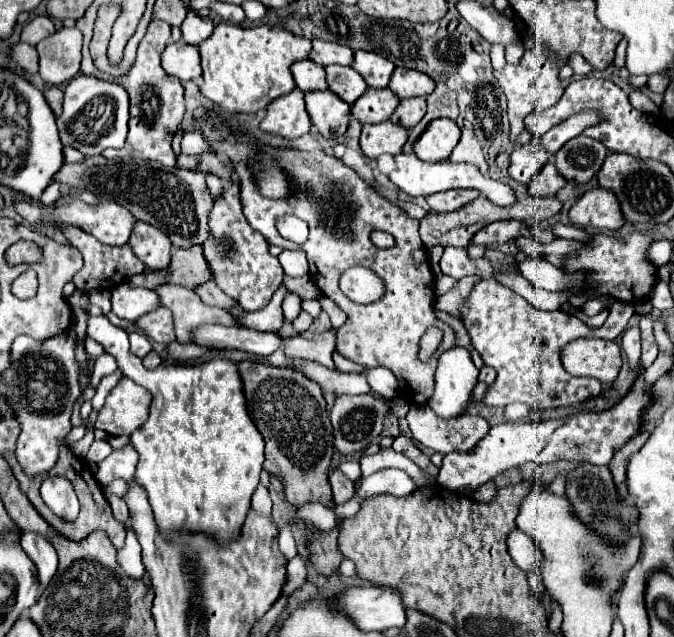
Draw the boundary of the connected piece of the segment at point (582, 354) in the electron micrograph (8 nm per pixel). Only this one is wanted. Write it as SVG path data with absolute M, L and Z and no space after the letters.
M584 337L570 341L562 353L562 367L574 377L594 377L604 385L614 383L622 367L620 345L616 341Z

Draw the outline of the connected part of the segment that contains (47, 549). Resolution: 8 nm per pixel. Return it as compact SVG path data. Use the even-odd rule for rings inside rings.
M22 533L22 549L28 553L28 557L34 561L38 569L38 581L40 581L40 591L42 591L56 573L58 557L54 553L54 547L42 535Z

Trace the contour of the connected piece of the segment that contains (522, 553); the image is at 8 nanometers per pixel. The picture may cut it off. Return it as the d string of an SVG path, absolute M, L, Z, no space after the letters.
M518 528L509 534L507 547L514 563L524 571L538 567L542 561L542 553L536 543Z

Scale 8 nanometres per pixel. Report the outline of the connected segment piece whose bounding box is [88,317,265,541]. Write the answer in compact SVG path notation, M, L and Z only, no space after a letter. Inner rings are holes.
M106 317L88 319L88 335L96 339L106 353L110 353L122 375L130 377L138 385L152 393L152 403L148 409L148 421L136 429L130 439L140 455L136 481L146 489L156 525L164 535L172 531L188 529L198 533L208 533L218 541L228 541L240 533L240 527L250 509L250 497L260 481L260 471L265 460L265 441L246 409L246 397L242 389L242 377L238 373L238 363L230 359L210 359L198 365L168 365L162 363L148 371L140 357L128 351L128 335L124 329L114 327Z

